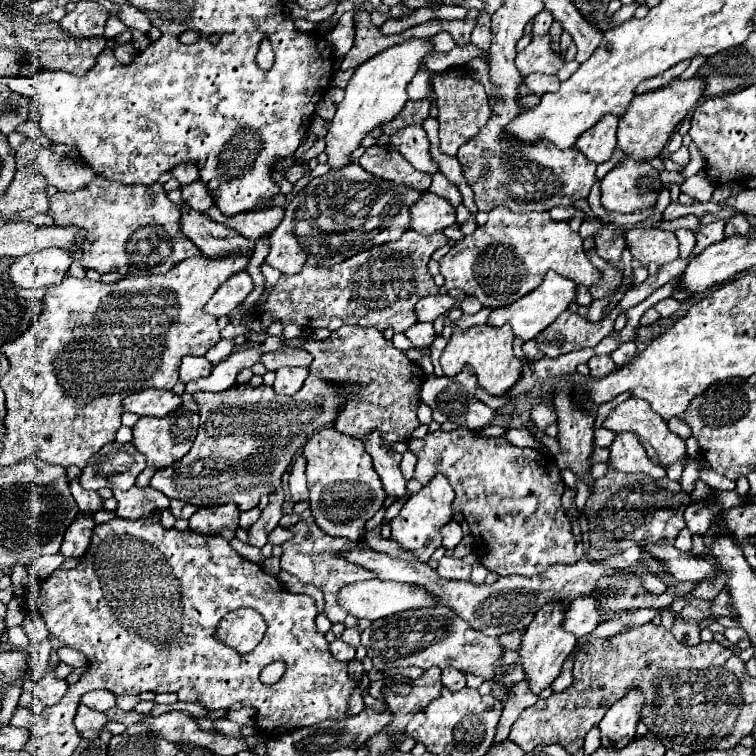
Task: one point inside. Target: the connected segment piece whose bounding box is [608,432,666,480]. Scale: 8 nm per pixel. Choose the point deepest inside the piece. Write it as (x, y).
(627, 454)

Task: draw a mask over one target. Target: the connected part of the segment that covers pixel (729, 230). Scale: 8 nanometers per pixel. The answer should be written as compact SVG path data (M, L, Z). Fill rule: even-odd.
M736 214L734 218L730 218L730 220L726 220L726 236L734 236L734 234L748 234L748 230L750 230L750 222L746 220L746 216L742 216L742 214Z

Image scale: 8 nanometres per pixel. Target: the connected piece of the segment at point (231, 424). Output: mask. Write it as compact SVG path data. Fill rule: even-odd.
M312 374L294 396L274 394L270 386L252 388L248 384L234 384L224 392L196 392L200 425L194 446L180 462L156 470L150 486L170 500L178 498L196 506L236 502L240 510L250 510L258 506L262 494L280 486L282 474L296 452L302 452L308 436L332 424L340 404L346 404L352 392L346 384L328 384Z

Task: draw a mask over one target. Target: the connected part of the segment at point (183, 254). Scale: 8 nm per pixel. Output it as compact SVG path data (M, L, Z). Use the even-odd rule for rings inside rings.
M96 176L72 194L56 192L52 196L50 216L54 218L54 226L78 226L84 230L76 238L80 248L72 252L72 257L86 270L100 274L166 274L178 262L200 254L192 240L180 232L180 210L168 200L158 182L152 186L124 186Z

